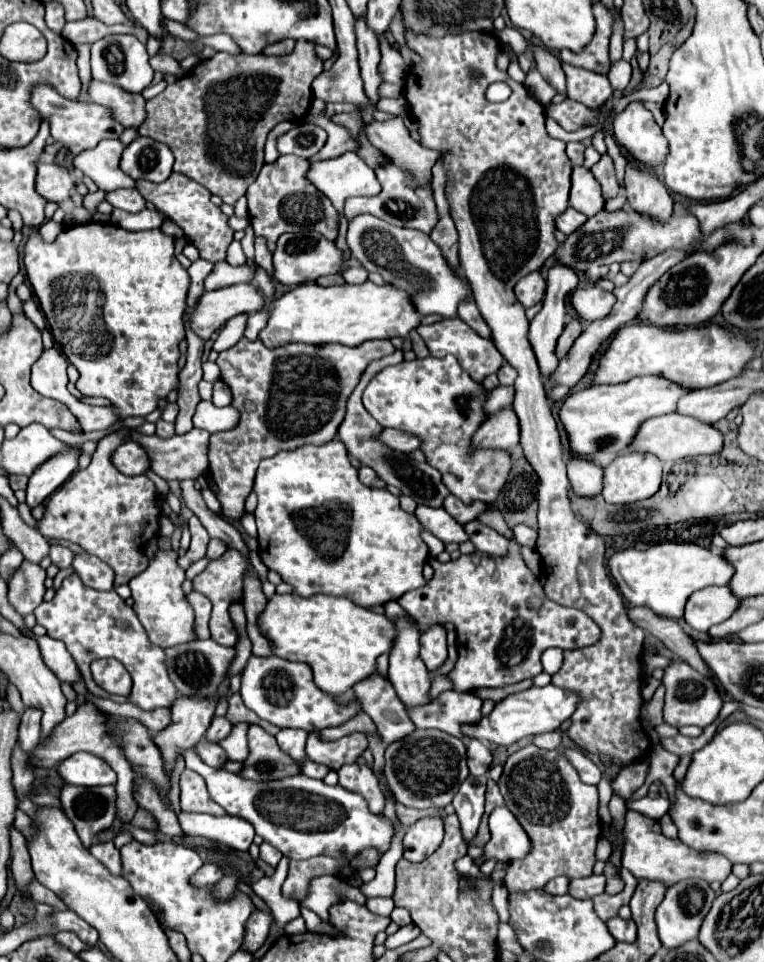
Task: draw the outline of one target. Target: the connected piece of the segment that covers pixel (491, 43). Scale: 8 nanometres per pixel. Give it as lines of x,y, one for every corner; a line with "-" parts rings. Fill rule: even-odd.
406,32
406,44
422,56
422,62
410,68
406,78
406,100
410,104
410,114
416,122
420,122
420,136
426,148
434,148
442,152
444,170
448,174
446,184
446,198
450,202
452,218
458,228
460,236
460,266
470,284
472,296
478,304
478,310
486,324
492,330
492,342
504,360
518,370
518,378
514,384
514,410
520,420
520,444
524,448
524,456
540,476
538,488
538,542
536,550
546,564
546,582
544,590
546,596
562,606
584,610
602,630
600,642
580,650
564,650
564,664
552,676
554,686
562,686
566,690
574,690
576,694
582,692
582,706
578,706
576,714
572,714
572,726
568,728
568,736
584,750
592,754
610,754
614,766
606,770
606,776
618,774
622,766
628,766
638,756
646,756
650,750
650,740
644,728
640,726
640,706
642,706
642,642
644,630
634,626
630,618
626,618
624,598
616,590
610,574
606,572
604,564
604,540
592,532
580,518
574,516
568,498
568,476
566,464
562,456
560,432
556,428
556,420
552,416
550,404
546,400
546,392
540,380
540,370
536,364
536,356
528,342
528,320
522,310
522,304
514,298
514,284
524,278
526,274
542,268
542,264
554,254
558,242
554,238
554,218
568,208
568,192
570,192
570,174
572,162
566,156
566,144
548,136
544,122
544,106
530,96
530,92
514,82
506,72
496,68
496,56
500,54
500,42
488,32
474,32
462,36
446,36
446,38
426,38
414,36
-
472,68
480,72
476,78
-
492,82
506,82
512,88
512,96
506,102
488,102
486,88

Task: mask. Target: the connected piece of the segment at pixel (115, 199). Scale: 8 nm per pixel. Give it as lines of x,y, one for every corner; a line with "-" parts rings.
114,190
106,196
106,200
114,208
120,208
120,210
126,210
126,212
132,212
132,214
146,208
146,200
142,198
142,194
138,190

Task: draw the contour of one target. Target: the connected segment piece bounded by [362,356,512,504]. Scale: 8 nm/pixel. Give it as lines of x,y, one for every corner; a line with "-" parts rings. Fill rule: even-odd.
428,356
386,366
370,380
362,402
382,428
408,432
422,442
420,450
426,456
426,462
440,470
442,482
450,494
458,496
464,504
472,504
476,500
492,504
508,480
512,458
508,450
472,448
474,432
486,422
486,398
488,388
474,382
454,356
446,356
442,360

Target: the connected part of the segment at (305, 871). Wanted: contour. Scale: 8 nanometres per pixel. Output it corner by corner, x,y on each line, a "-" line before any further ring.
312,858
312,860
302,860
302,862
290,862
290,872
288,878
282,886
282,894
286,898
296,898
304,900
308,892
308,882
316,876
322,874
338,874
340,866
346,862
334,862
332,858

